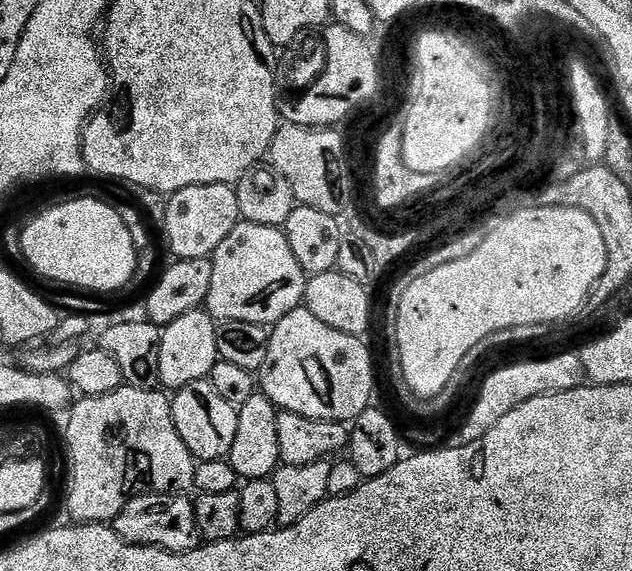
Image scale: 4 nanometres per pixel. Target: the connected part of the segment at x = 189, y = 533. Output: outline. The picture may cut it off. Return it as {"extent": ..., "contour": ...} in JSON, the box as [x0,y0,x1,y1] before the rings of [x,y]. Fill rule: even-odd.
{"extent":[114,494,202,555],"contour":[[[187,494],[136,495],[114,520],[114,530],[131,547],[160,547],[180,555],[201,546],[202,536],[194,517],[195,502]]]}

